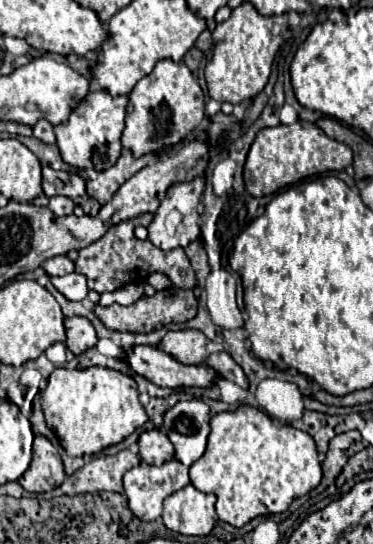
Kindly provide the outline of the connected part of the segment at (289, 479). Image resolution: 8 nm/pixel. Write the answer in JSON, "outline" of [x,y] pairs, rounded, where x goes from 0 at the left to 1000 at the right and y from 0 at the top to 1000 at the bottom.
{"outline":[[[641,746],[625,757],[592,757],[566,768],[566,798],[550,835],[512,857],[512,890],[534,904],[566,904],[582,912],[582,949],[619,967],[657,967],[689,949],[764,941],[775,926],[839,901],[861,886],[861,853],[850,846],[850,824],[818,794],[732,772],[694,750]]]}

